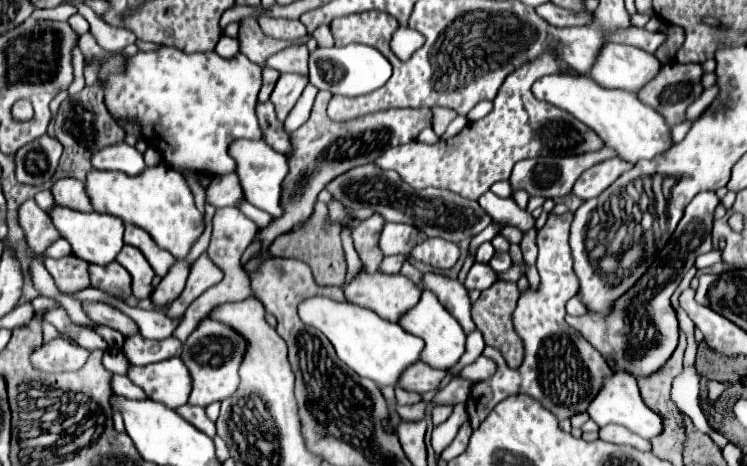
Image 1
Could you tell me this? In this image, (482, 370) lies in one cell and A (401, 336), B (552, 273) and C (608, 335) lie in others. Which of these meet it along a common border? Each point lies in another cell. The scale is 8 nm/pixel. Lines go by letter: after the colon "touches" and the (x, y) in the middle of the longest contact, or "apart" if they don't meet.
A: apart
B: touches (495, 371)
C: apart

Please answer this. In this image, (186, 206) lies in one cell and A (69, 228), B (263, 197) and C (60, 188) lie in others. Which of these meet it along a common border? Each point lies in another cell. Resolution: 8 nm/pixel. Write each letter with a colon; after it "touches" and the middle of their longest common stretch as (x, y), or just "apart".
A: touches (110, 214)
B: apart
C: touches (89, 197)

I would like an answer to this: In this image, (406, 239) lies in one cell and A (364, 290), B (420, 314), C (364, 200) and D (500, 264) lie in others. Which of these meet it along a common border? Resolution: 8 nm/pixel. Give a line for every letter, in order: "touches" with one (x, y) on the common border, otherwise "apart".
A: apart
B: apart
C: touches (409, 225)
D: apart

